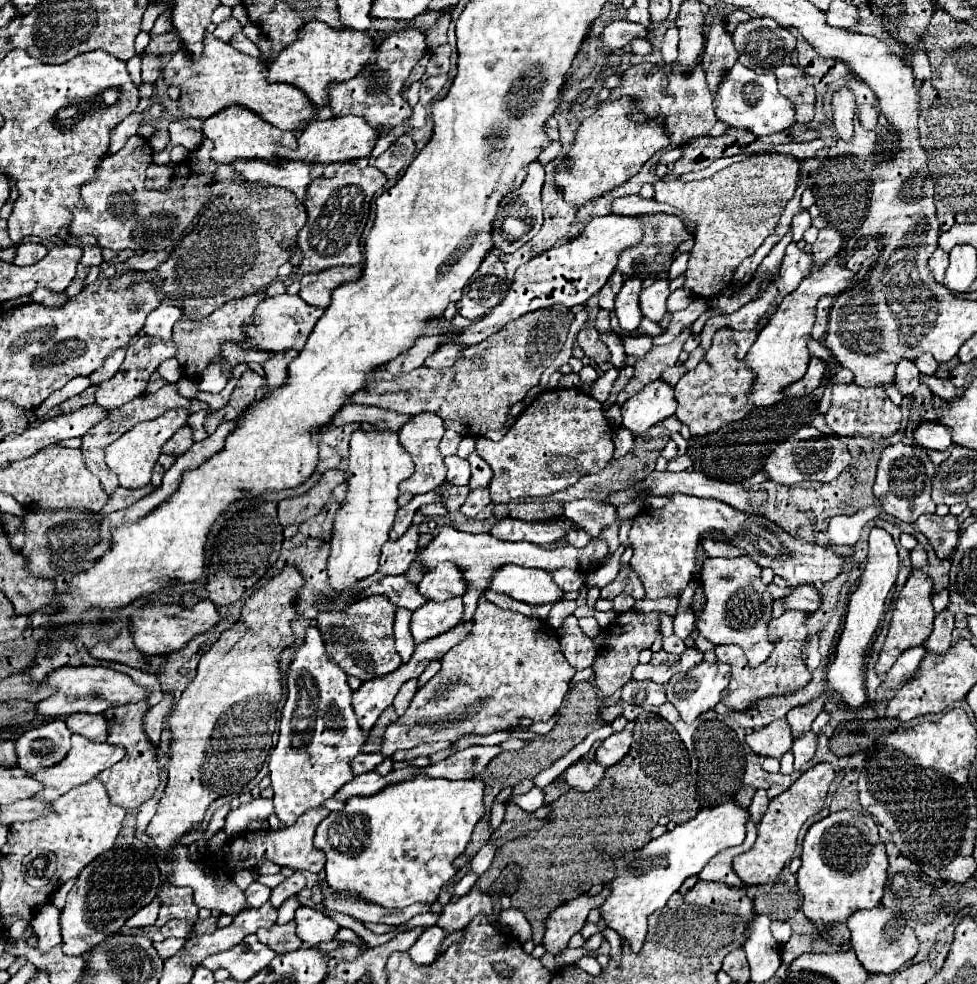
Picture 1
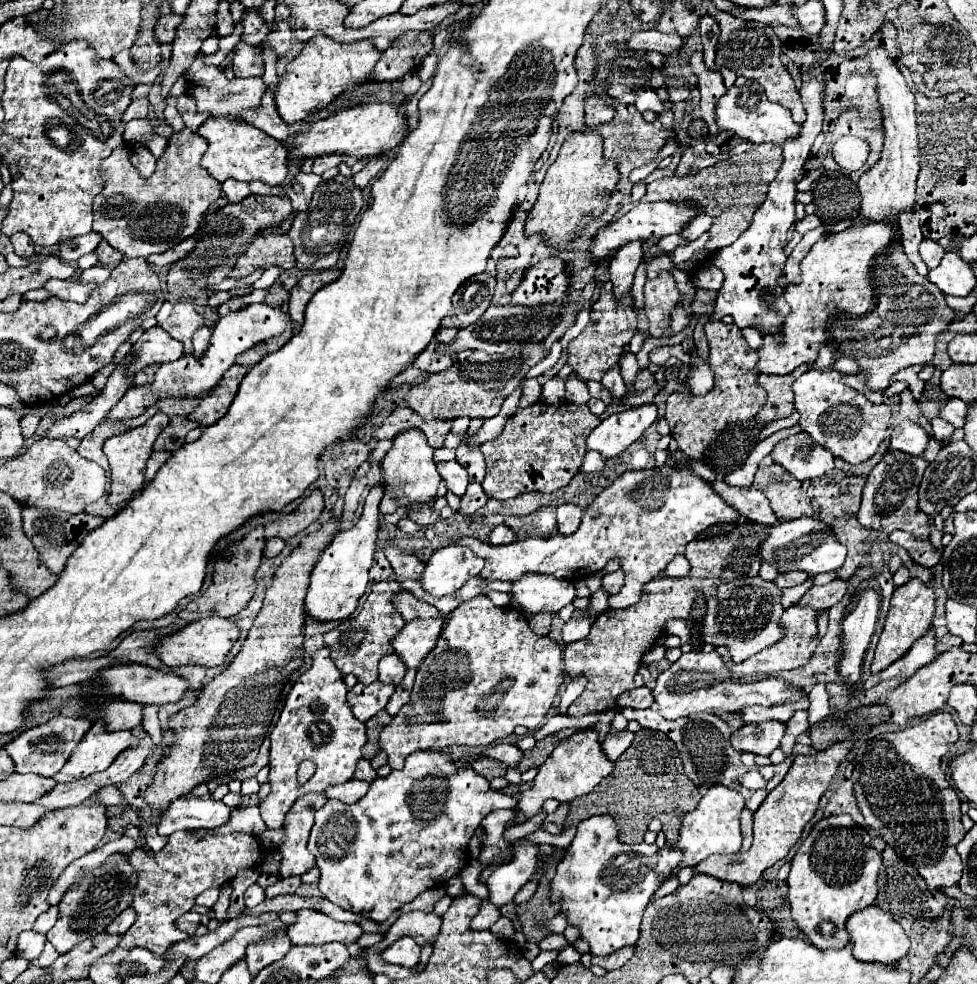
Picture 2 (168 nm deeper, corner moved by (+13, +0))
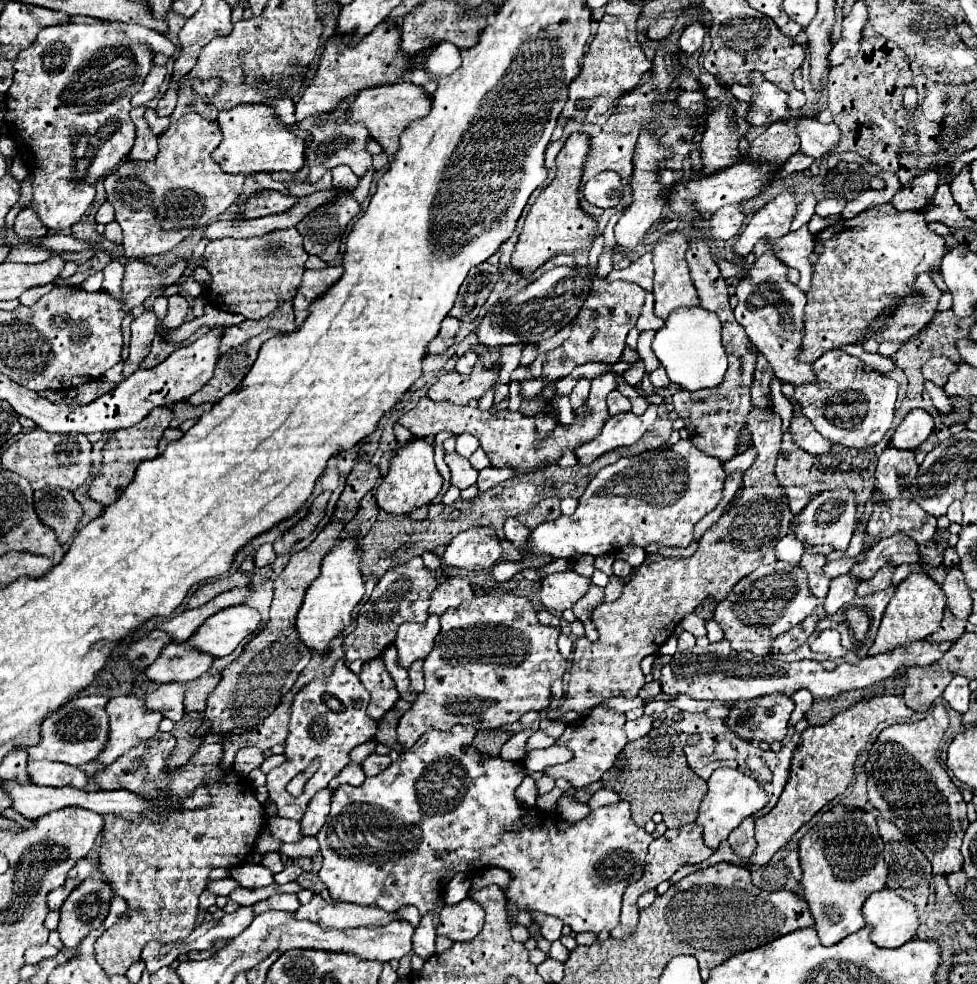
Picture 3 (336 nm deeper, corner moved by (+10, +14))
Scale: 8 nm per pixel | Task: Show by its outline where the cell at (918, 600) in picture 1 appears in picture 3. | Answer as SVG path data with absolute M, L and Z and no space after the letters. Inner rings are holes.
M923 571L911 573L903 583L899 583L895 587L895 593L883 613L877 637L869 649L869 655L877 655L881 651L889 651L899 645L909 645L913 641L925 639L931 633L935 633L941 625L945 603L947 601L945 601L943 589L927 573L923 573Z

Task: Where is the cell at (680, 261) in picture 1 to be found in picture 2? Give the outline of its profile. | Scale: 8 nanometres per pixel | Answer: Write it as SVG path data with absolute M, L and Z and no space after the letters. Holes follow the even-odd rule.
M700 235L696 241L690 241L690 243L686 243L686 245L676 247L676 249L670 253L672 263L674 263L674 265L678 265L678 263L688 261L688 259L692 257L692 253L696 253L696 251L702 251L702 249L704 249L704 243L706 243L706 241L708 241L708 235Z

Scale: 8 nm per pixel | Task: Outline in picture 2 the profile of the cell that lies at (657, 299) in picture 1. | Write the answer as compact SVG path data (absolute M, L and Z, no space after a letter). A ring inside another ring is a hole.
M662 271L656 279L644 285L644 315L650 323L650 335L662 337L670 325L670 311L678 303L680 293L674 285L674 277Z

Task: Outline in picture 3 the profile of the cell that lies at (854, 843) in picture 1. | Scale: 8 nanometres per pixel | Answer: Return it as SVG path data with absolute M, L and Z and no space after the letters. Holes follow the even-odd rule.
M835 805L835 809L823 813L821 821L801 839L799 859L803 867L803 897L815 917L815 931L823 945L835 945L867 925L861 907L871 893L885 887L889 873L881 849L883 841L875 817L867 811L843 805Z

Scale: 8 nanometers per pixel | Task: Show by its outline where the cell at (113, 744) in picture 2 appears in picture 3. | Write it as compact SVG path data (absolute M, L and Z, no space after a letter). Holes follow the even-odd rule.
M127 695L127 697L113 697L107 703L109 713L109 743L99 753L97 763L109 765L119 755L135 747L139 741L153 737L159 729L159 721L163 715L159 711L151 711L145 707L145 701Z

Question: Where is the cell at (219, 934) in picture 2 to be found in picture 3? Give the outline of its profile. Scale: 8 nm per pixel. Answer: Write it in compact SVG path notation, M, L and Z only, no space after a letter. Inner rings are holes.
M273 895L261 903L253 905L255 915L265 913L265 911L287 911L287 913L295 913L299 909L299 899L297 895Z

